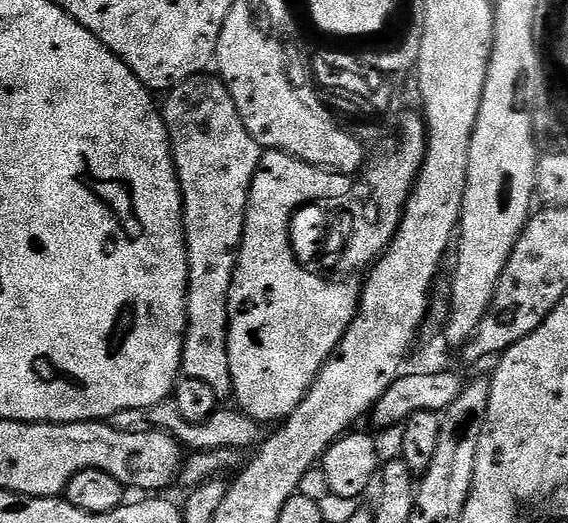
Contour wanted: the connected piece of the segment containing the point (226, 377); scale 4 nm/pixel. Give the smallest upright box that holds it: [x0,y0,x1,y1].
[163,75,261,398]

